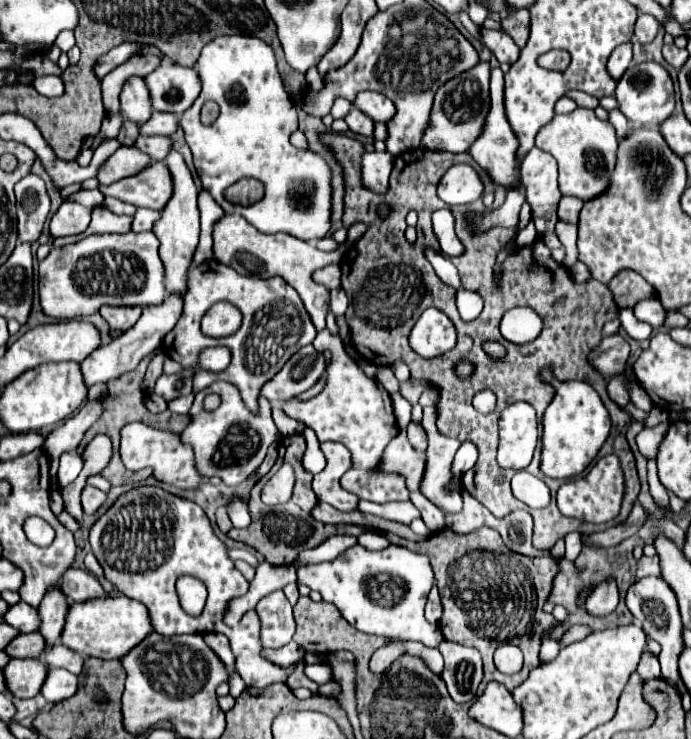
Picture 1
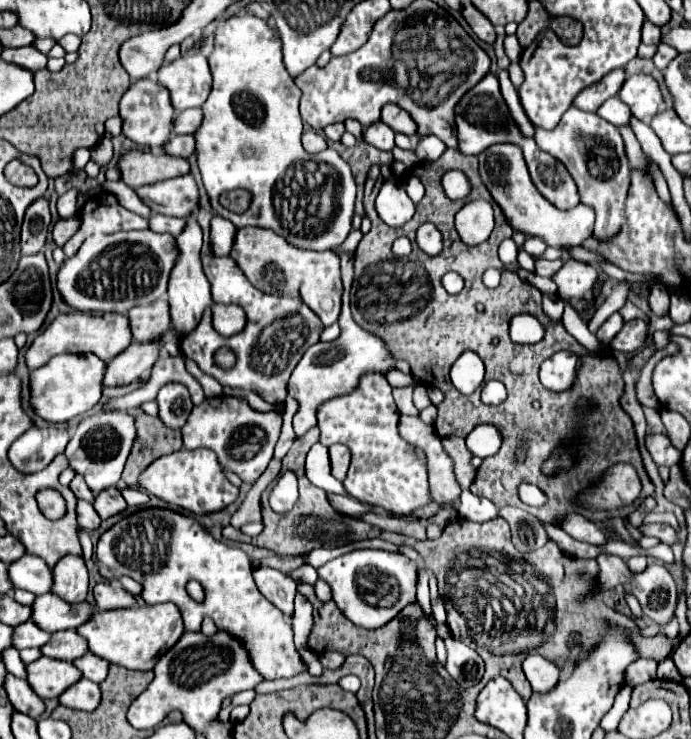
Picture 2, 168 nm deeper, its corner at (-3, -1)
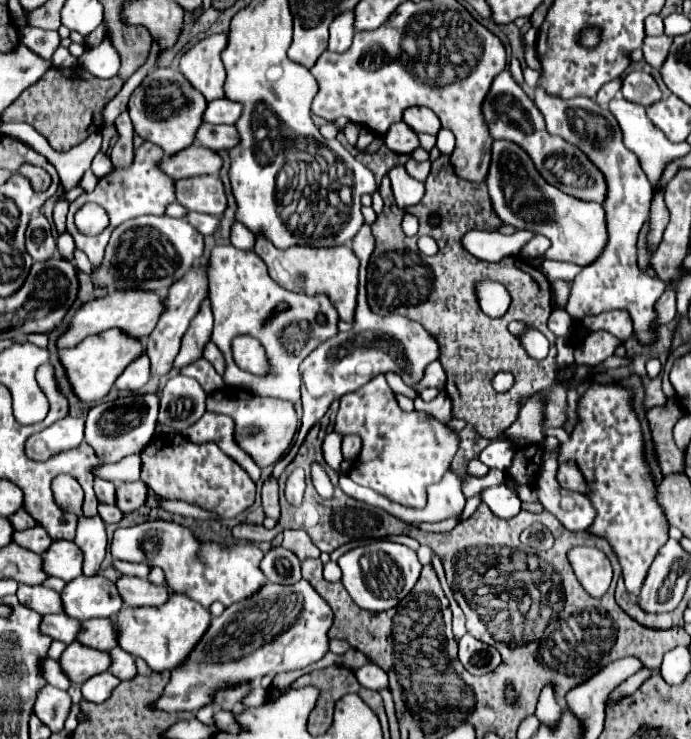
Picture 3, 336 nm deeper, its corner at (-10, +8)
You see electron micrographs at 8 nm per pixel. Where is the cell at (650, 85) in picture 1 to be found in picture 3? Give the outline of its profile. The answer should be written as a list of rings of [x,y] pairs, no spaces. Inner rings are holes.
[[[642,70],[630,72],[622,78],[622,94],[626,100],[636,102],[640,106],[650,106],[662,98],[654,78]]]

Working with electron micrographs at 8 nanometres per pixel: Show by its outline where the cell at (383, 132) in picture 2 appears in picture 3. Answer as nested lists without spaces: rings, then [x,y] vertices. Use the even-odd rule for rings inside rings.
[[[406,122],[392,124],[392,128],[384,136],[384,142],[396,154],[412,154],[416,148],[420,148],[418,134]]]

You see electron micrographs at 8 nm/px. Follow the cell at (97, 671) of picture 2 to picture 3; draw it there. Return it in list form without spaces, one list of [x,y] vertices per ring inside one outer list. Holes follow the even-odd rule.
[[[114,648],[110,650],[110,656],[112,656],[110,672],[114,676],[118,676],[120,680],[132,680],[136,676],[136,660],[132,654],[124,652],[122,648]]]

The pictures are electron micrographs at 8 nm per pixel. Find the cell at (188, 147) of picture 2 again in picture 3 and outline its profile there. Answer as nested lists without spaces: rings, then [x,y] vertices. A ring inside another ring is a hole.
[[[202,124],[196,134],[196,140],[202,146],[220,152],[220,150],[230,150],[234,148],[234,144],[238,144],[238,132],[236,132],[236,126]]]

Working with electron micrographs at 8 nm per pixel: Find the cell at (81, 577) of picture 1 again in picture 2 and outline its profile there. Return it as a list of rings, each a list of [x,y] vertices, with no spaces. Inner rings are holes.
[[[97,583],[93,587],[93,595],[95,595],[95,607],[99,611],[135,605],[135,597],[131,593],[127,593],[119,583],[117,585],[115,583]]]

